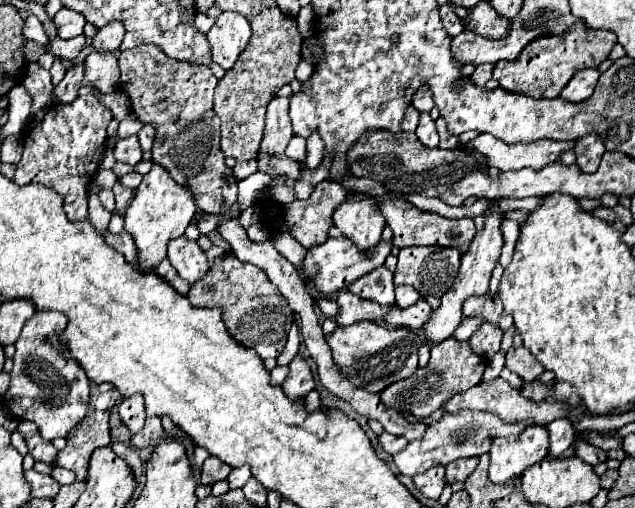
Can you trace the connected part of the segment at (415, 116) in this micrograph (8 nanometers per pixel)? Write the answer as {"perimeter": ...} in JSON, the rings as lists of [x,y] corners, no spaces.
{"perimeter":[[[409,105],[407,112],[405,112],[405,118],[401,122],[401,130],[405,132],[415,132],[418,126],[420,113],[413,108],[412,105]]]}

